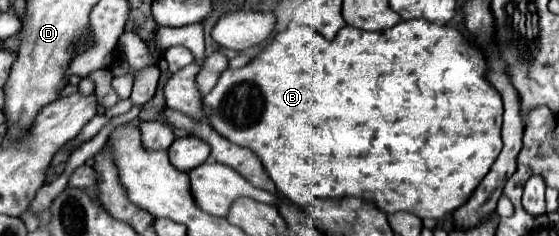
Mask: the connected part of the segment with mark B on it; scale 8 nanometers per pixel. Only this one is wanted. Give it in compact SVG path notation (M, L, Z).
M406 20L396 26L380 32L366 32L354 26L344 26L334 40L326 40L310 26L288 26L280 32L268 48L264 48L250 64L236 70L224 70L218 78L218 84L208 96L204 96L204 112L210 114L210 124L224 138L238 146L250 148L264 164L268 176L290 202L298 206L312 204L316 198L344 198L358 196L374 200L380 210L386 214L392 212L412 212L418 218L440 220L446 214L454 212L472 196L476 186L482 182L490 166L494 164L498 152L502 150L500 126L502 126L502 98L498 90L488 82L488 60L486 52L470 44L460 30L452 26L434 24L428 20Z

